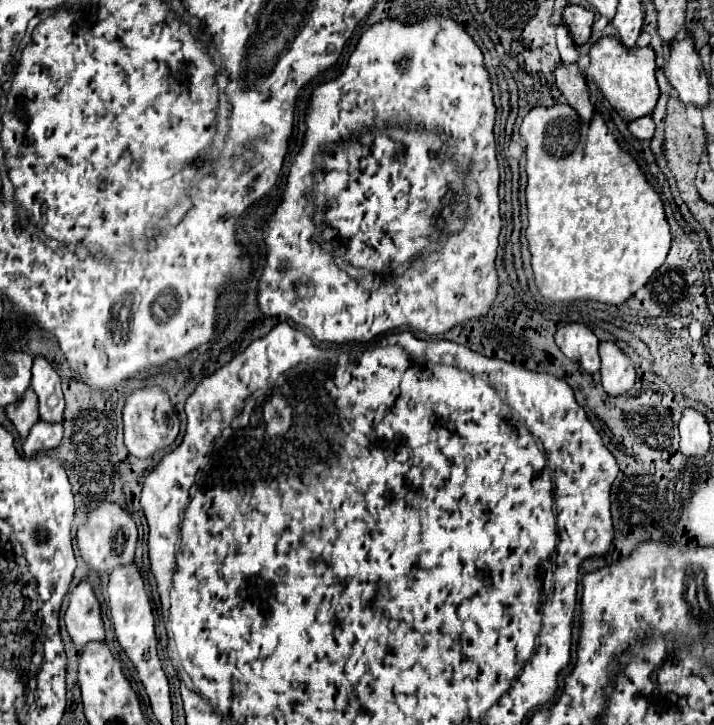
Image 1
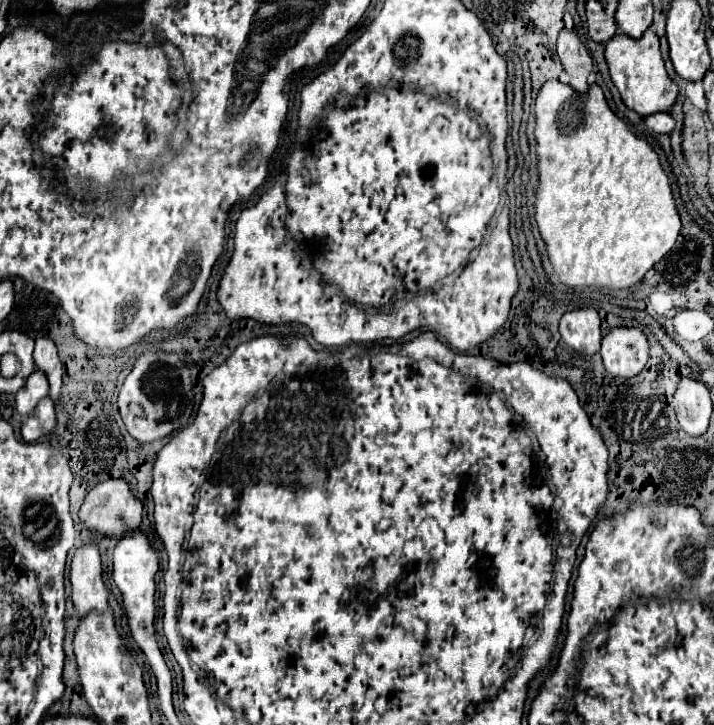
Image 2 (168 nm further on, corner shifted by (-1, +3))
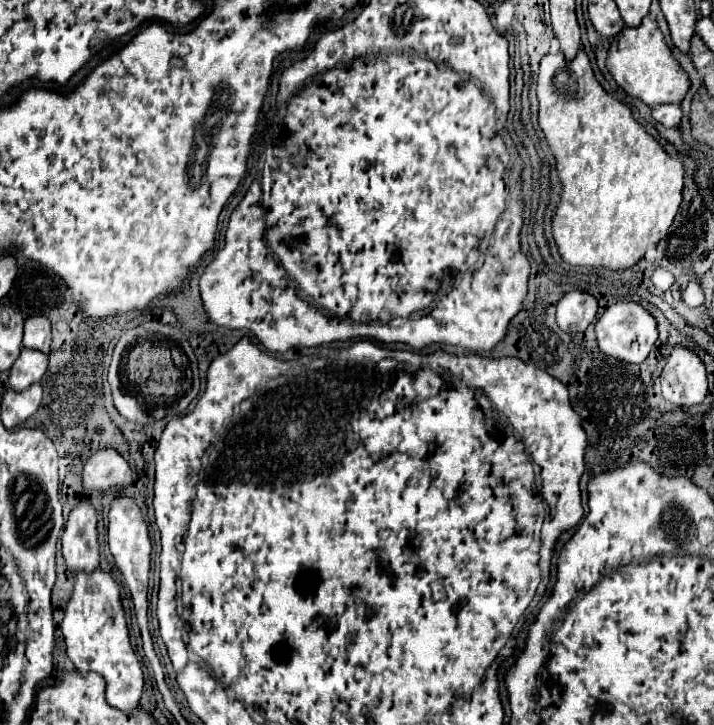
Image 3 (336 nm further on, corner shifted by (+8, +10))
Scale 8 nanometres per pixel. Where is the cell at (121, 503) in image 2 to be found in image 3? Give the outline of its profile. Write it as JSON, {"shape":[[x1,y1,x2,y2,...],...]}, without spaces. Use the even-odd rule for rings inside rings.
{"shape":[[115,448,95,450,83,466,83,486,89,492,111,490,115,494,125,492,131,484,131,468]]}

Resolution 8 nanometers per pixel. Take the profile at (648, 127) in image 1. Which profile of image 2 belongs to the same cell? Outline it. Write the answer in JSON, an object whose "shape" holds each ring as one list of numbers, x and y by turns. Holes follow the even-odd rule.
{"shape":[[660,111,656,115,648,115,644,119,644,123,646,123,648,129,652,129,656,133,670,133,674,129,674,119,664,111]]}

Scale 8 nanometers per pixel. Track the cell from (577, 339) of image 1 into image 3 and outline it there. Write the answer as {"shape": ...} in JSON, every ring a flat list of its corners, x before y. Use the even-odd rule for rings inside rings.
{"shape":[[573,290,565,294,557,304,557,324,561,330,571,334,585,332,585,328,595,318,597,310,599,310,599,304,591,294]]}

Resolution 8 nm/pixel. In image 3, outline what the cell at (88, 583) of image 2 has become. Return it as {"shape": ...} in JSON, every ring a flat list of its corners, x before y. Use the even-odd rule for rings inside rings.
{"shape":[[81,500,69,512,63,530,63,556,69,572,91,572,99,566,99,538,97,538,97,516,91,502]]}

